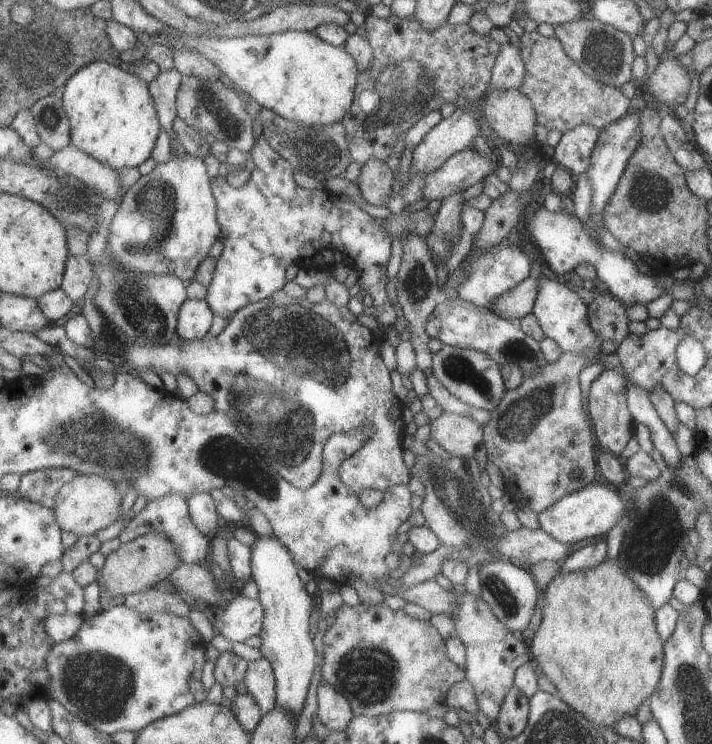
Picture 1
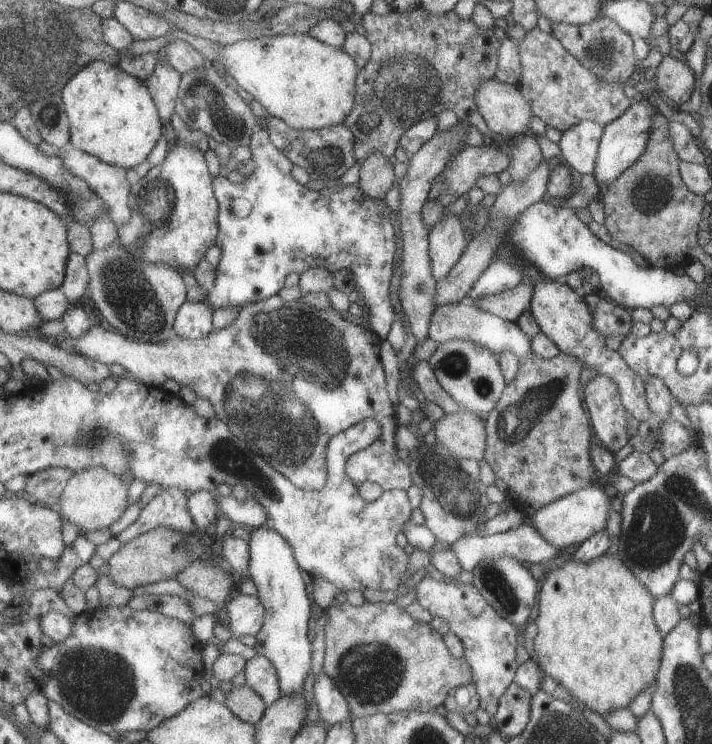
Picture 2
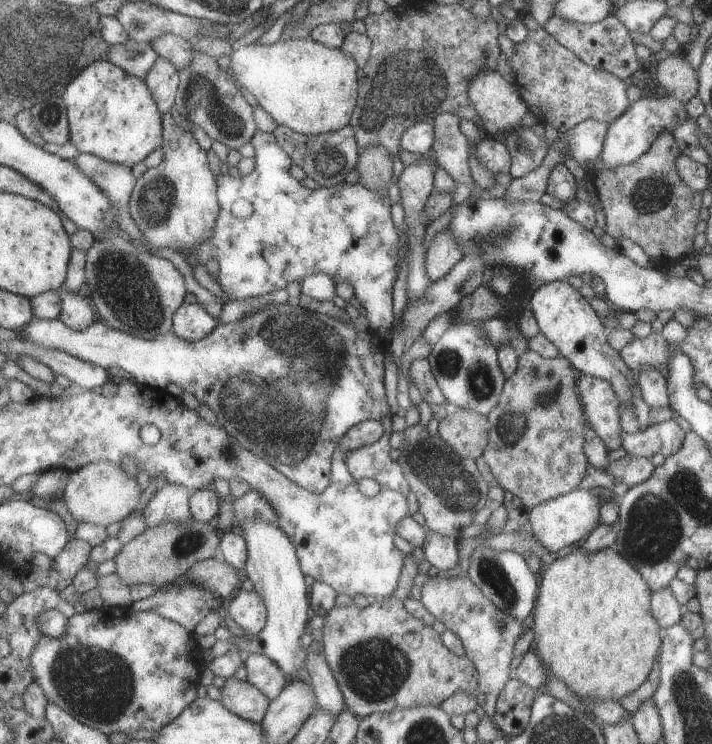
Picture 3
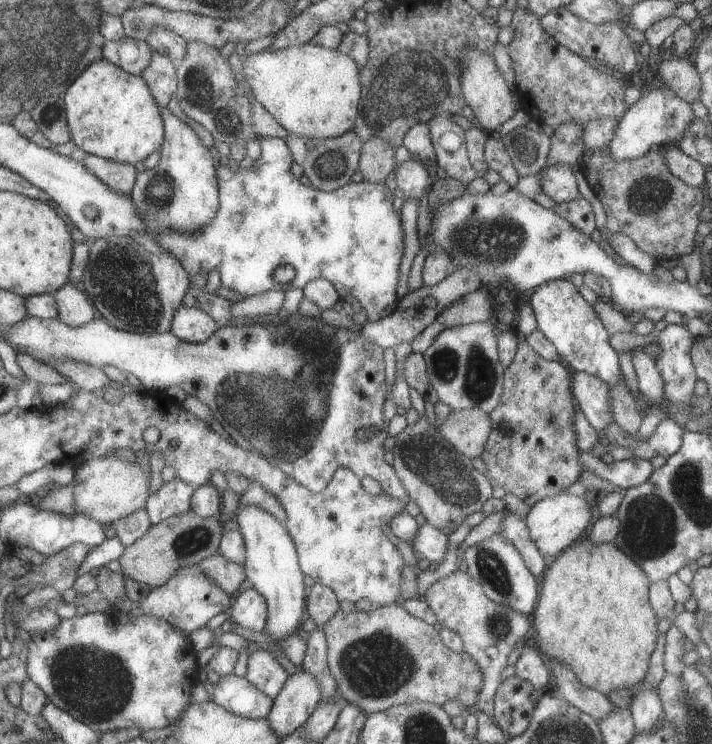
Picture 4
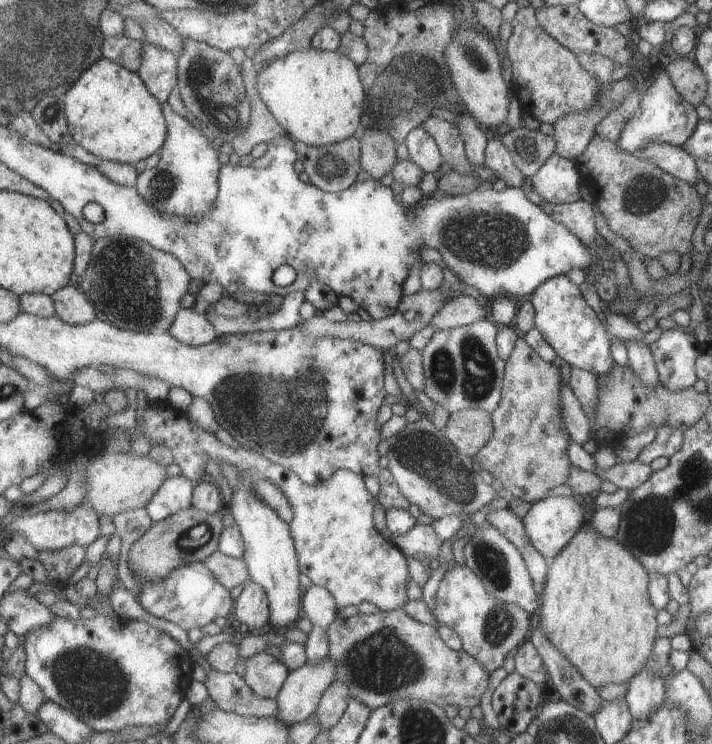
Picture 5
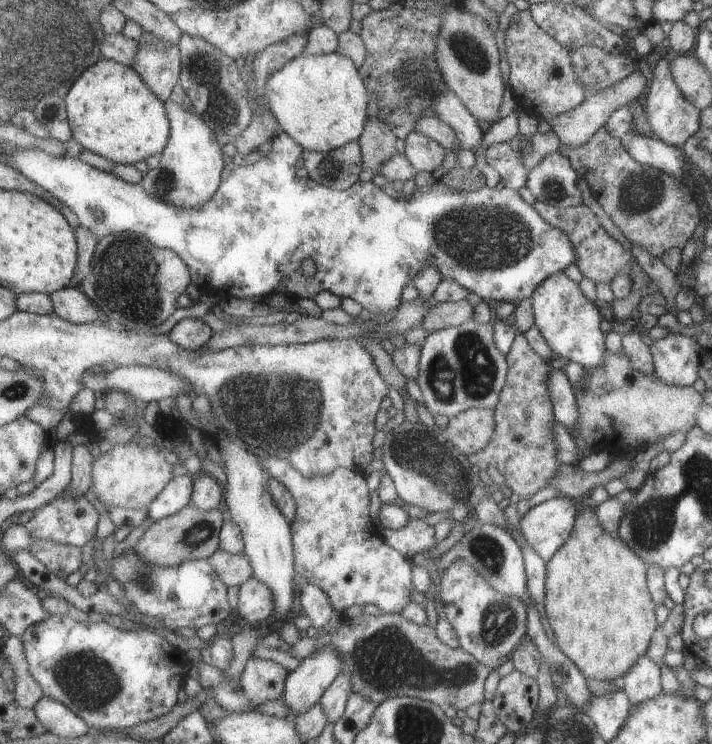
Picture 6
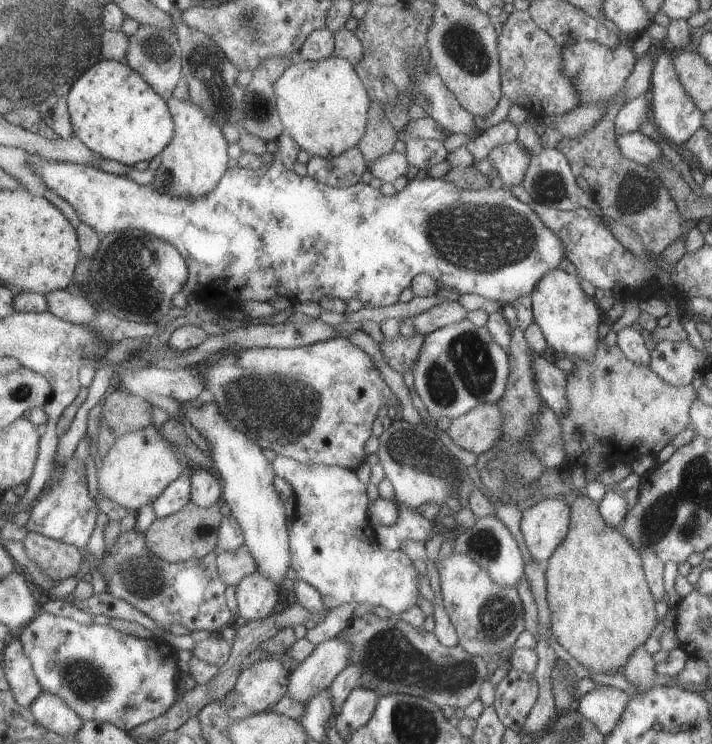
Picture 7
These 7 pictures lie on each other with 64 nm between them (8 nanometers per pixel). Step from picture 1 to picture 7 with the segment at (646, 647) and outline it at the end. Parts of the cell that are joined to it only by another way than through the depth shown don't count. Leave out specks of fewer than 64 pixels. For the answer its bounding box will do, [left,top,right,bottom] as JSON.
[544,492,658,674]

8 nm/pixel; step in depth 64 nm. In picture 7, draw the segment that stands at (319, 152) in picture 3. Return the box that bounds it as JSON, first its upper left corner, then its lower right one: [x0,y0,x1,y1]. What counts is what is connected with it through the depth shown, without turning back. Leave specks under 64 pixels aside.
[307,146,369,189]

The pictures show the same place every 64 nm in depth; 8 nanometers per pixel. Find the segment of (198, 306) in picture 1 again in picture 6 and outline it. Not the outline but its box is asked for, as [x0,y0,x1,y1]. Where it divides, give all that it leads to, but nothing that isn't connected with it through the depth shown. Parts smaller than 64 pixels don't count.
[168,318,213,350]

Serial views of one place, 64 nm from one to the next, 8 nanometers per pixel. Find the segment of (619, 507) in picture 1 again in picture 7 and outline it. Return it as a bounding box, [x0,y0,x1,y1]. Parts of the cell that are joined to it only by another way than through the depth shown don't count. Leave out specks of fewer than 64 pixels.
[519,497,569,563]

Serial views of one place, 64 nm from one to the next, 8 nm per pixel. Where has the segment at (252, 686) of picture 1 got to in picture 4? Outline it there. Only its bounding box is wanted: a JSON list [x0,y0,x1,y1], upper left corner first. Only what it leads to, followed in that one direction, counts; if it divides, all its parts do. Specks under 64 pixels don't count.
[245,651,290,699]

